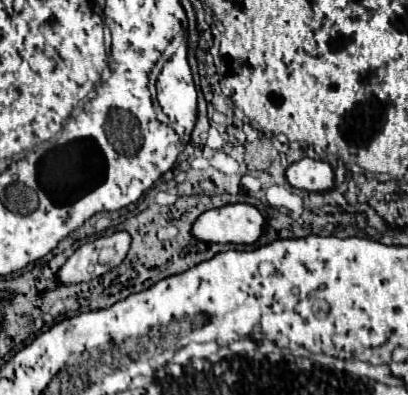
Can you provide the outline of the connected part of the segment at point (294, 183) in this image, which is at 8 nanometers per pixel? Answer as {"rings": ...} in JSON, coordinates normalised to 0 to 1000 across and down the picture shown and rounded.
{"rings":[[[738,403],[699,433],[699,448],[713,473],[728,473],[757,489],[801,489],[821,478],[821,433],[797,408]]]}

